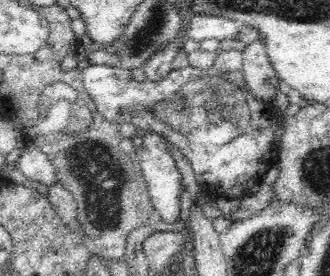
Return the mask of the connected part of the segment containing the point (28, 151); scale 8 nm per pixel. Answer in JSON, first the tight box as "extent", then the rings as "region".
{"extent":[16,143,57,186],"region":[[[24,143],[21,151],[16,167],[28,180],[39,182],[45,186],[54,186],[57,183],[55,169],[42,151],[29,143]]]}

